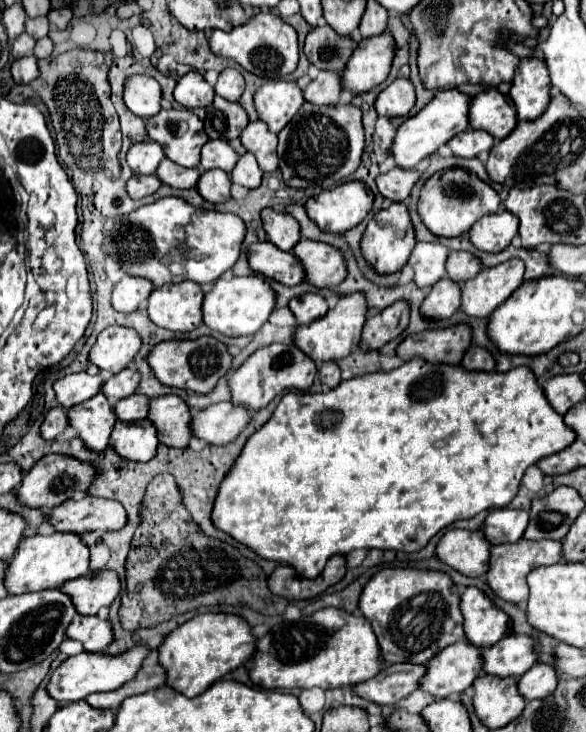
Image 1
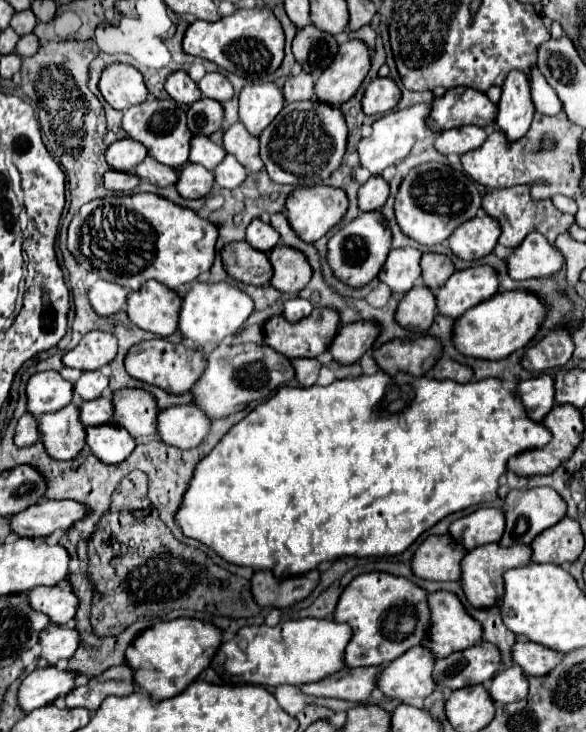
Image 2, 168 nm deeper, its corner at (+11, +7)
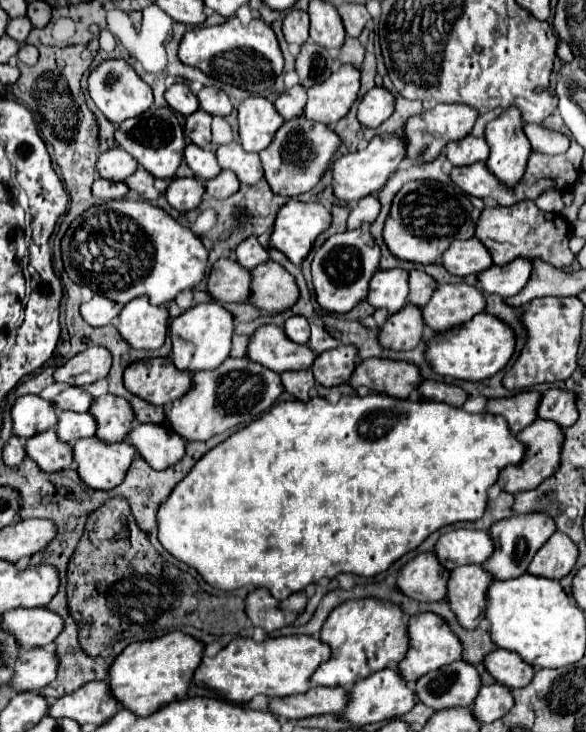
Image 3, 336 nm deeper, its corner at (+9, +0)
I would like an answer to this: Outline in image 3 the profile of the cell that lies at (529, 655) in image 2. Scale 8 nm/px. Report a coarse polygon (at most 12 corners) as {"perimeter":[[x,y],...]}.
{"perimeter":[[496,649],[484,667],[498,683],[526,687],[536,673],[514,651]]}

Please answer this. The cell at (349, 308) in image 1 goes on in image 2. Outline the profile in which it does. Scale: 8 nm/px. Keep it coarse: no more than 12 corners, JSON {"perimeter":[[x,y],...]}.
{"perimeter":[[316,308],[300,324],[264,322],[264,344],[282,356],[316,358],[338,328],[336,312]]}

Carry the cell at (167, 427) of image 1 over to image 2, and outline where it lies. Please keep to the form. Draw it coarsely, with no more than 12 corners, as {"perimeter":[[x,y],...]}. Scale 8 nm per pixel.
{"perimeter":[[146,390],[112,392],[112,422],[132,436],[156,434],[156,398]]}

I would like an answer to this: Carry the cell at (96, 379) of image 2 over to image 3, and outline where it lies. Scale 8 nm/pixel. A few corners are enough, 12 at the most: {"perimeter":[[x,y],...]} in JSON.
{"perimeter":[[84,387],[54,397],[58,411],[88,411],[94,397]]}

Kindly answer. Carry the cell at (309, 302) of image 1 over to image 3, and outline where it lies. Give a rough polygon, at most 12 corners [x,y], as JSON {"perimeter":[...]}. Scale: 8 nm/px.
{"perimeter":[[288,317],[284,331],[294,343],[308,343],[310,323]]}

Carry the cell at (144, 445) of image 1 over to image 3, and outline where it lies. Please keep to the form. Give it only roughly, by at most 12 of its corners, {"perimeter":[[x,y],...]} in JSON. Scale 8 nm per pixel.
{"perimeter":[[98,437],[74,443],[80,479],[92,489],[120,485],[136,449]]}

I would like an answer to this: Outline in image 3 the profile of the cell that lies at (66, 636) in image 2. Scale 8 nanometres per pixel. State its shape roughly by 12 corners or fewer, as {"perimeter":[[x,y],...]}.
{"perimeter":[[24,649],[14,691],[38,691],[58,673],[58,655]]}

